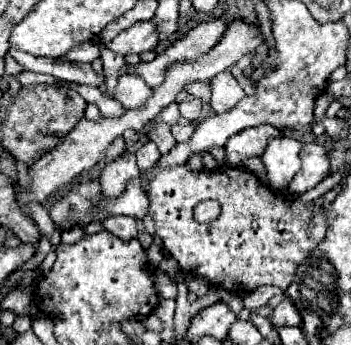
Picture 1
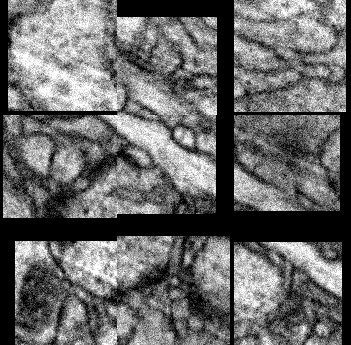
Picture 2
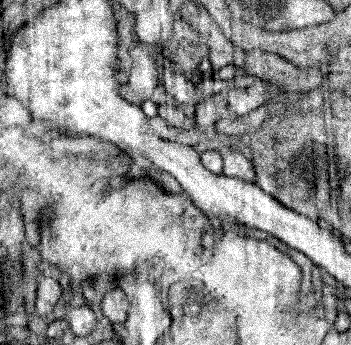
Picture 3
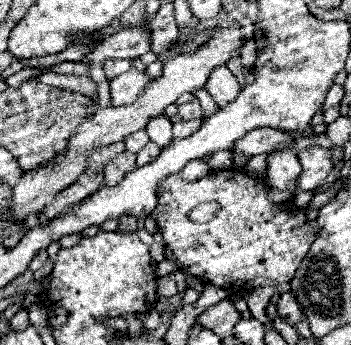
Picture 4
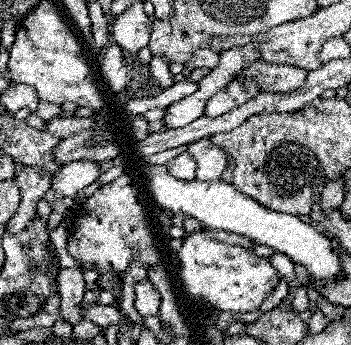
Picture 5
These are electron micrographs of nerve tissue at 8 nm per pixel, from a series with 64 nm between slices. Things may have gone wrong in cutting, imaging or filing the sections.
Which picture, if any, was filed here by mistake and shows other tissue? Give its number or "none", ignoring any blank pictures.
none

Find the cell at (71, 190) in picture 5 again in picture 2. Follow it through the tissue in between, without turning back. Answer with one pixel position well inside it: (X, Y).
(68, 164)

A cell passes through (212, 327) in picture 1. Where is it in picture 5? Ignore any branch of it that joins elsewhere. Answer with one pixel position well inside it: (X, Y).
(146, 300)

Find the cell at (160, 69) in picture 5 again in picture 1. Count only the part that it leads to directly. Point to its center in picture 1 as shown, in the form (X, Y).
(166, 16)

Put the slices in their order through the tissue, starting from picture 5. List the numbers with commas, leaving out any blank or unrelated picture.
5, 3, 2, 4, 1

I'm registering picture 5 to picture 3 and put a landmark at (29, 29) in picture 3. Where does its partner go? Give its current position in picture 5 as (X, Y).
(40, 11)

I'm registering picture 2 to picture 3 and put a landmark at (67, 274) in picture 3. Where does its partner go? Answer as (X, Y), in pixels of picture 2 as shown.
(91, 291)

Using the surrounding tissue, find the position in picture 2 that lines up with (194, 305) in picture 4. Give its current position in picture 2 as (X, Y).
(151, 310)

